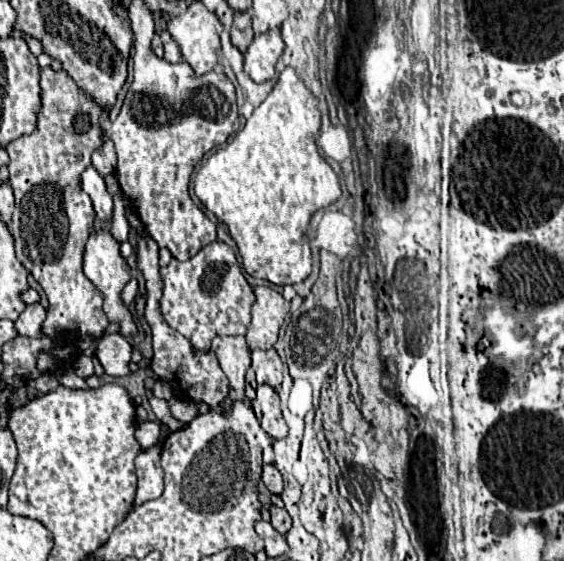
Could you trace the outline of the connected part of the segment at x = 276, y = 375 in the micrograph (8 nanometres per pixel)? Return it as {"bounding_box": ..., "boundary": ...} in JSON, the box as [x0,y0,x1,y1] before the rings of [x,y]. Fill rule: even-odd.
{"bounding_box":[252,348,282,388],"boundary":[[[274,348],[270,350],[252,350],[252,370],[256,372],[258,384],[270,384],[278,388],[282,382],[282,360]]]}

